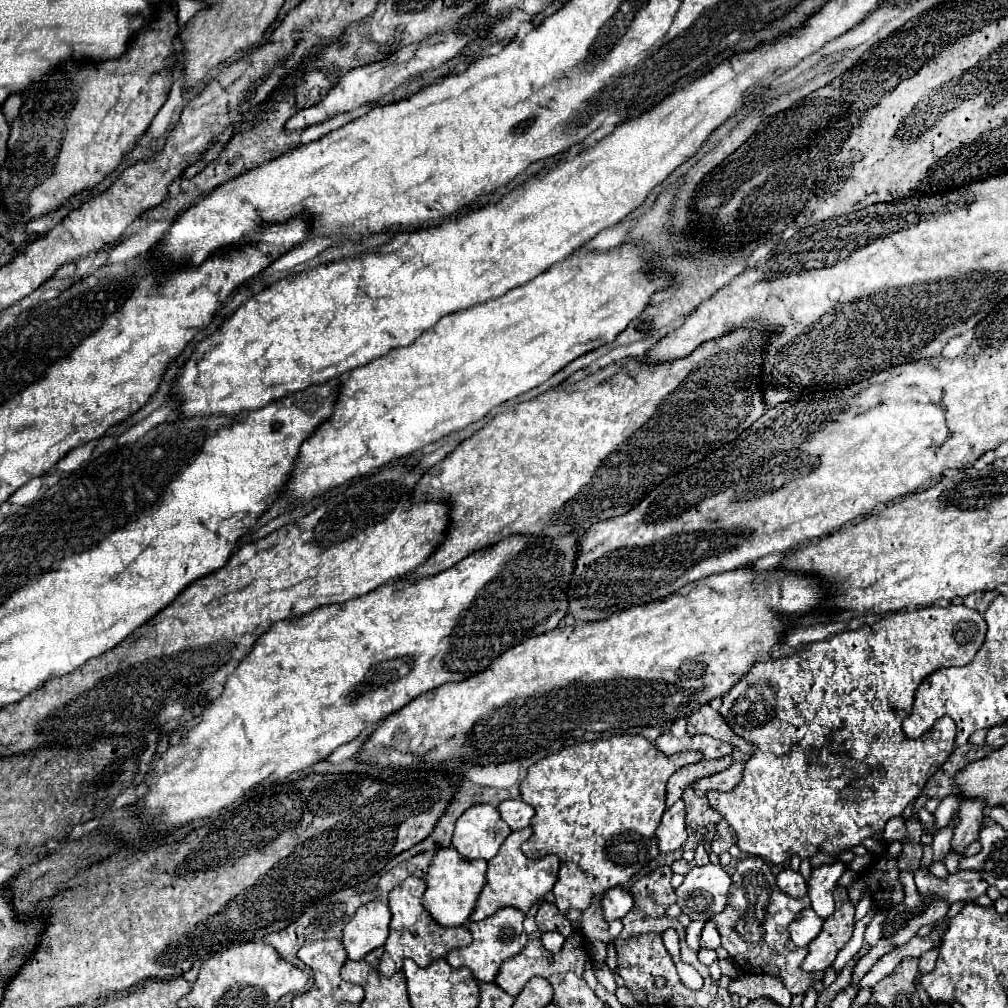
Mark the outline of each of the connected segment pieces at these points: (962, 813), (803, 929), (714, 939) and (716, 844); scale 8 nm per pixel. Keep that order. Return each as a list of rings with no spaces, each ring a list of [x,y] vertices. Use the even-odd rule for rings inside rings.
[[[981,798],[973,800],[963,800],[959,808],[959,824],[955,828],[953,840],[951,840],[951,850],[963,854],[965,846],[979,840],[979,832],[985,820],[985,808],[987,804]]]
[[[805,908],[797,914],[797,918],[789,924],[789,936],[791,942],[799,948],[807,946],[819,932],[823,926],[823,918],[819,918],[813,908]]]
[[[711,920],[703,928],[699,944],[701,944],[701,948],[713,948],[713,950],[721,946],[721,936],[719,936],[719,932],[717,932],[717,928],[715,928],[715,924]]]
[[[721,820],[717,826],[715,826],[715,832],[719,834],[719,838],[713,840],[713,852],[715,854],[721,854],[721,852],[727,852],[733,844],[735,844],[735,832],[733,828],[729,828],[729,824],[725,820]]]

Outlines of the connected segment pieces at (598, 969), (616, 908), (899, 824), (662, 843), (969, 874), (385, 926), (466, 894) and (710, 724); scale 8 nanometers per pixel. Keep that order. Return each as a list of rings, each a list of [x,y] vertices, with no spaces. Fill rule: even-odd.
[[[595,962],[595,964],[593,964],[593,970],[595,970],[597,982],[601,982],[609,992],[615,992],[615,990],[617,990],[617,984],[615,984],[609,968],[605,966],[605,962]]]
[[[611,888],[601,896],[601,908],[605,922],[621,920],[633,908],[633,896],[625,888]]]
[[[901,816],[887,822],[887,826],[885,826],[885,830],[883,830],[883,840],[885,840],[887,844],[891,844],[891,842],[905,842],[905,840],[907,840],[905,820],[903,820]]]
[[[677,800],[671,808],[665,810],[655,836],[657,836],[661,854],[671,854],[685,846],[687,832],[685,832],[685,802],[683,800]]]
[[[919,868],[914,872],[914,881],[927,902],[933,898],[945,898],[949,904],[959,900],[973,902],[989,888],[989,884],[981,878],[977,870],[959,870],[957,874],[951,874],[947,880],[939,880],[928,869]],[[925,884],[929,886],[929,892],[923,892]]]
[[[367,902],[357,908],[343,930],[343,944],[349,960],[361,960],[367,952],[383,946],[389,934],[389,922],[391,912],[383,902]]]
[[[455,848],[439,850],[429,864],[427,870],[427,890],[423,894],[425,910],[441,924],[441,926],[461,926],[469,920],[477,896],[485,886],[485,860],[465,860]]]
[[[701,706],[699,710],[695,710],[689,720],[687,720],[687,732],[689,734],[707,734],[711,738],[723,740],[731,746],[735,746],[737,750],[745,752],[745,754],[753,754],[755,752],[755,744],[745,742],[743,738],[739,738],[723,720],[723,716],[719,712],[715,712],[711,706]]]

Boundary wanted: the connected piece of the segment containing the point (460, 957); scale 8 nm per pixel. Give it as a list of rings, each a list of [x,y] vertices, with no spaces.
[[[499,908],[493,916],[481,920],[481,922],[471,922],[469,924],[469,930],[473,934],[473,942],[465,948],[457,948],[457,950],[451,950],[445,960],[453,966],[453,968],[469,968],[473,972],[473,976],[481,982],[493,982],[495,980],[495,974],[501,966],[503,960],[519,954],[527,942],[527,934],[523,930],[523,920],[525,920],[525,914],[517,908]]]

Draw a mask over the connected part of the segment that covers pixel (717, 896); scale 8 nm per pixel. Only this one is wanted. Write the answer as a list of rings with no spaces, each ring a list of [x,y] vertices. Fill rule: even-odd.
[[[721,864],[695,866],[685,876],[683,884],[675,890],[677,904],[683,910],[683,914],[687,914],[691,920],[709,920],[711,914],[721,912],[721,908],[725,906],[725,900],[727,900],[727,894],[729,894],[729,886],[731,886],[731,878],[723,870]]]

